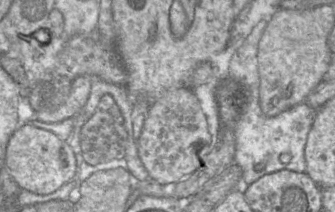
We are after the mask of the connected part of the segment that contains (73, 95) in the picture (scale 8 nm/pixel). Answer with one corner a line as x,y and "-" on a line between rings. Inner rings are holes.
79,76
72,81
66,101
55,109
35,110
32,120
42,122
58,122
70,116
77,116
86,104
92,86
92,78

